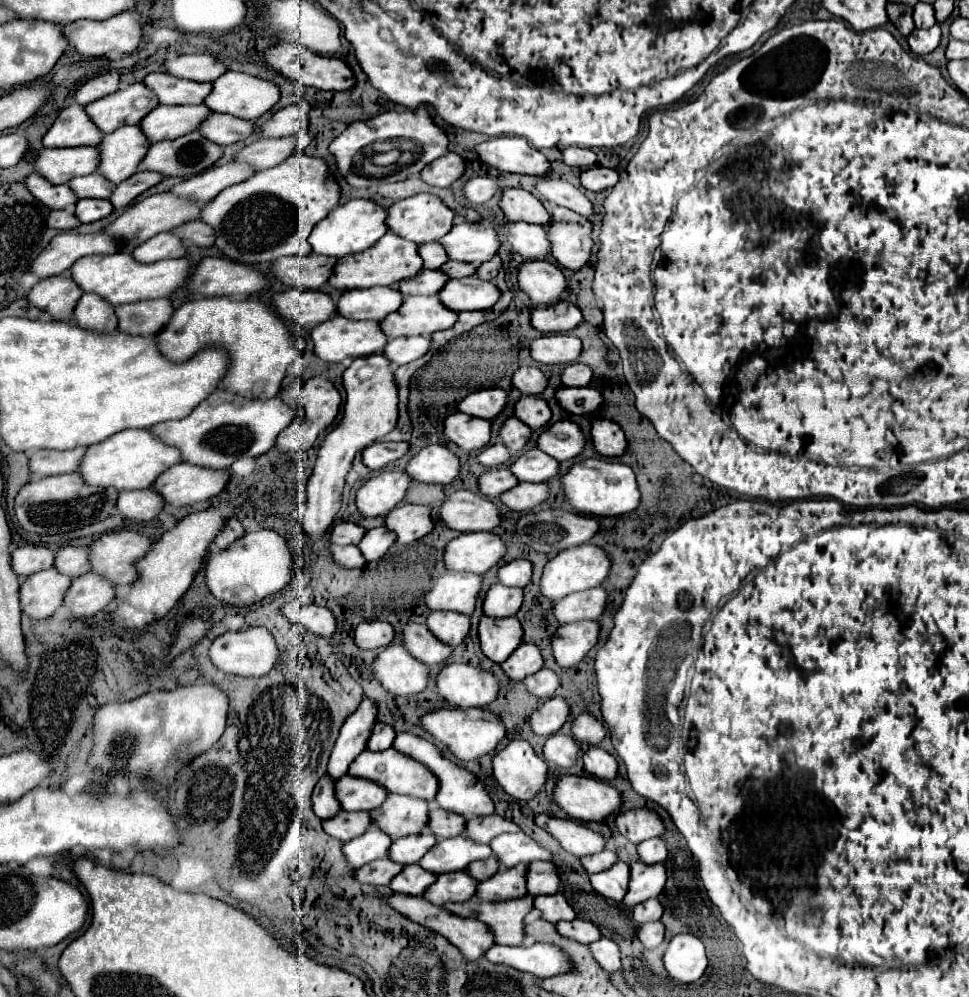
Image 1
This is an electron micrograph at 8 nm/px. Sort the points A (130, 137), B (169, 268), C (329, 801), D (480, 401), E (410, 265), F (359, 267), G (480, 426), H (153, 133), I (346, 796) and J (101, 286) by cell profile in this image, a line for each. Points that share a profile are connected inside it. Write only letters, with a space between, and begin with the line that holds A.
A
B J
C
D
E F
G
H
I

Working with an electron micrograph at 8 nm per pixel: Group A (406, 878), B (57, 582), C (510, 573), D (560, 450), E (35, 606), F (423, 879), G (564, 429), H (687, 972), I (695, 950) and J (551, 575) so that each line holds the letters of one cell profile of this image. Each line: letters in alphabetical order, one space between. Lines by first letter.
A F
B E
C
D G
H I
J

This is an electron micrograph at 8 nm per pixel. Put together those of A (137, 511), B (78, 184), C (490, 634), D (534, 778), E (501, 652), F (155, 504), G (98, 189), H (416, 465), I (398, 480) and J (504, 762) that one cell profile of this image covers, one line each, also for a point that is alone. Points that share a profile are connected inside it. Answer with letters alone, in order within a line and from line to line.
A F
B G
C E
D J
H
I

